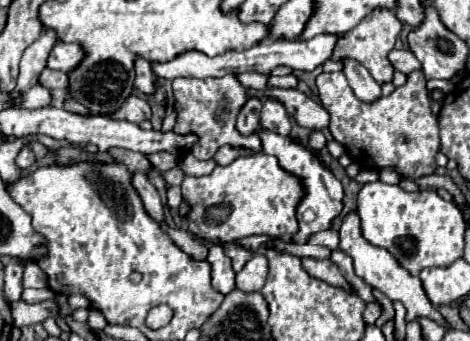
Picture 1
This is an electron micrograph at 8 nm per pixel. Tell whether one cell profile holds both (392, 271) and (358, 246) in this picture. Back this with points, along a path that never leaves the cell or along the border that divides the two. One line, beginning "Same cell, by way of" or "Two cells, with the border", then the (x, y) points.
Same cell, by way of (383, 264)

